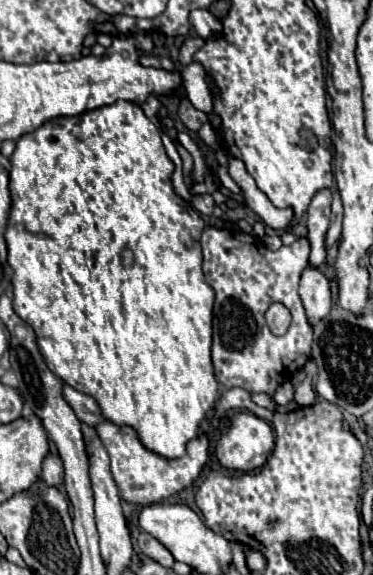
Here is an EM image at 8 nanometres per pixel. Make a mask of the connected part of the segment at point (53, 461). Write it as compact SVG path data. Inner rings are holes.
M48 454L42 462L42 478L48 482L48 486L60 486L64 478L64 466L58 454Z

